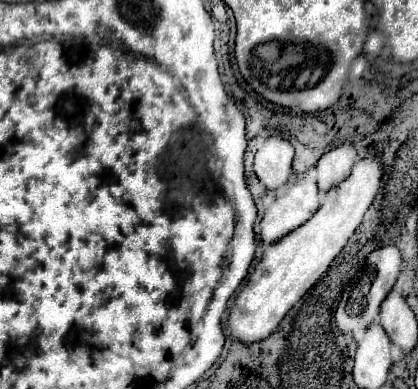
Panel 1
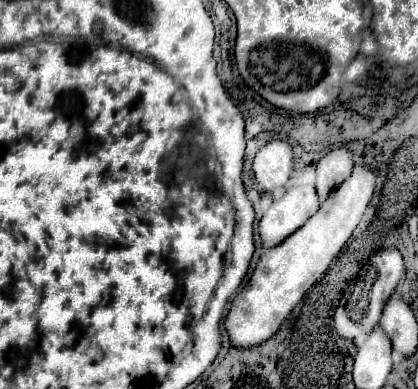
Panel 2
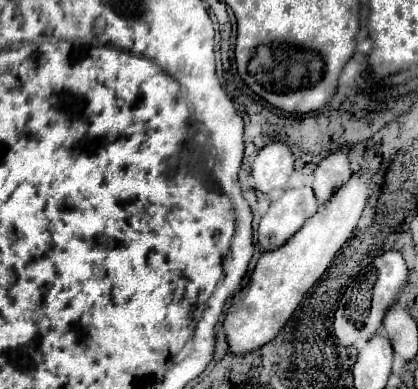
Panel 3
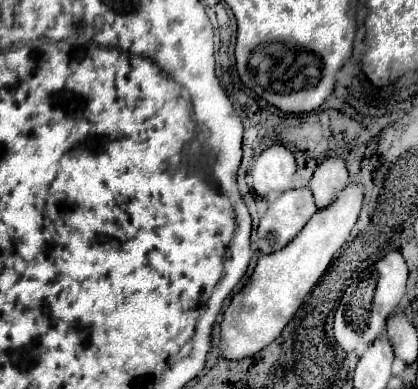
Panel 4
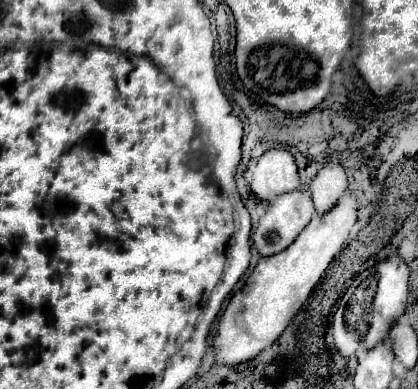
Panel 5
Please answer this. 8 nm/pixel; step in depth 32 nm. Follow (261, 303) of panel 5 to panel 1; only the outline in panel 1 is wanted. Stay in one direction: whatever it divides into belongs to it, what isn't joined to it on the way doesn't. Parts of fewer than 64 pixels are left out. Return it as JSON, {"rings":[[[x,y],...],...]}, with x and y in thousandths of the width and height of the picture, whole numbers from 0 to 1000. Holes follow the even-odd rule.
{"rings":[[[895,401],[861,406],[842,447],[789,483],[770,514],[761,545],[708,591],[675,607],[675,617],[641,627],[632,638],[627,668],[617,674],[608,704],[565,761],[560,792],[550,802],[545,838],[565,874],[574,879],[612,879],[632,864],[646,864],[651,848],[670,833],[670,823],[689,807],[689,797],[766,720],[766,710],[789,689],[794,668],[828,632],[833,612],[861,581],[876,540],[885,535],[895,504],[909,488],[909,463],[919,452],[919,416]]]}

